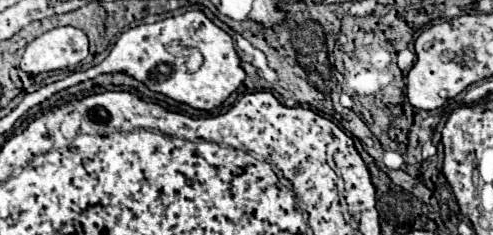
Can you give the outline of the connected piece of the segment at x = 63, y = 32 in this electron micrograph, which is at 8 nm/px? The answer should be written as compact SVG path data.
M75 26L53 28L35 38L21 58L21 70L35 76L53 70L75 68L89 54L89 40Z

